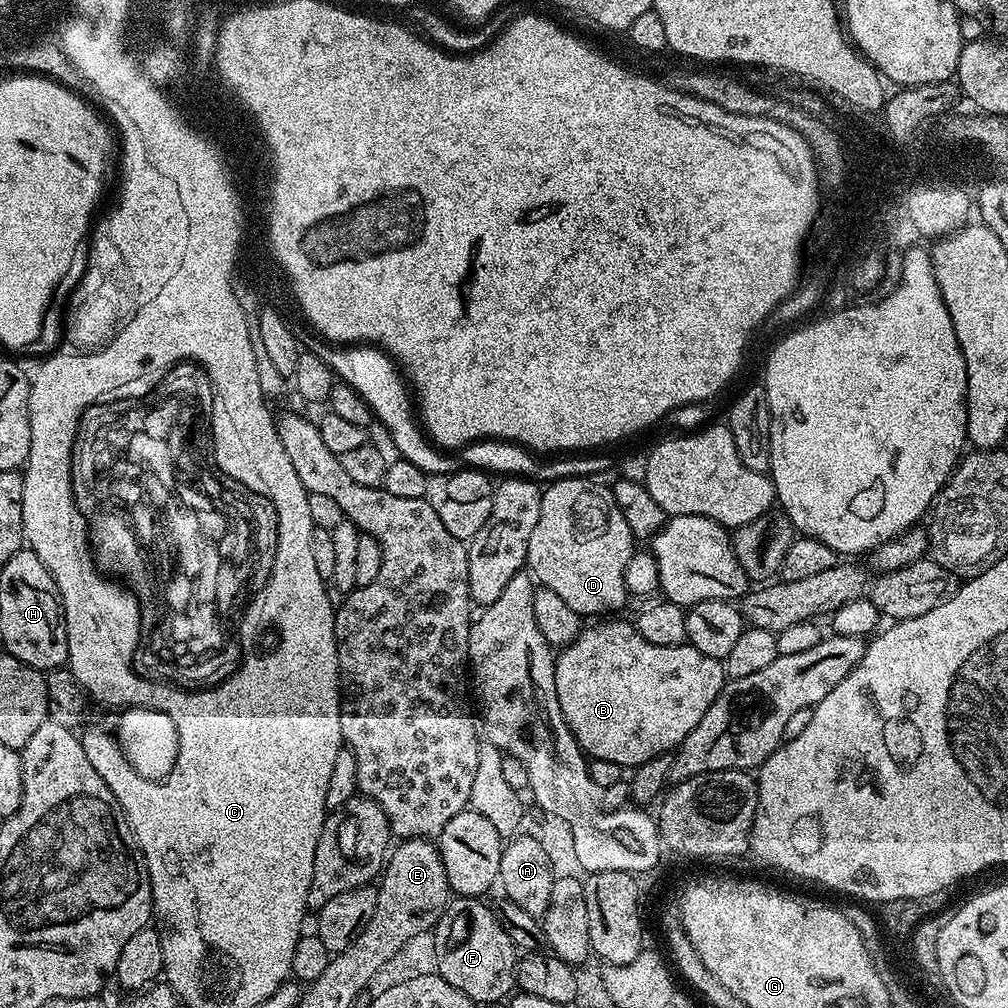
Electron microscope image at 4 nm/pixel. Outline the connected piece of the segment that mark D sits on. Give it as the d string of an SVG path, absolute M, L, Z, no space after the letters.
M569 478L553 480L543 489L542 510L538 514L538 523L534 525L534 534L530 534L526 568L541 588L554 590L570 610L574 610L581 618L604 618L625 607L630 597L628 580L624 575L628 572L628 563L632 560L632 544L634 537L630 534L630 526L626 526L626 518L622 518L622 510L618 510L618 502L614 502L612 489L606 483L595 484L592 478Z

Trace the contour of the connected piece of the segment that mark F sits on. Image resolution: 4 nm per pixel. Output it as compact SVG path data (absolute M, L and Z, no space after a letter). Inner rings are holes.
M480 898L453 899L440 915L434 929L439 976L480 1006L513 995L518 959L518 949L507 936L500 916L493 909L491 912L484 902Z

